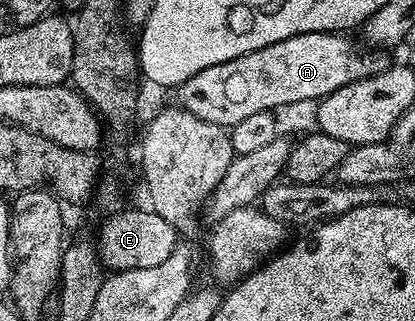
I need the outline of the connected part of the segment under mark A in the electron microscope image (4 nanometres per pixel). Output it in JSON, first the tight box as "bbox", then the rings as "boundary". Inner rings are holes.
{"bbox":[176,32,391,128],"boundary":[[[307,32],[299,36],[291,36],[287,40],[279,40],[279,44],[267,44],[267,48],[247,52],[235,60],[227,60],[223,64],[203,68],[203,72],[195,72],[191,80],[183,80],[183,84],[176,87],[176,105],[191,112],[191,116],[199,116],[199,120],[232,128],[239,125],[241,120],[247,119],[247,116],[257,112],[275,111],[280,105],[294,103],[297,100],[320,100],[347,84],[358,82],[360,78],[370,78],[372,74],[389,69],[391,62],[381,55],[384,53],[374,52],[369,48],[360,50],[349,38],[352,37],[341,32],[332,34]]]}

